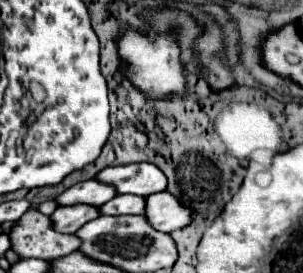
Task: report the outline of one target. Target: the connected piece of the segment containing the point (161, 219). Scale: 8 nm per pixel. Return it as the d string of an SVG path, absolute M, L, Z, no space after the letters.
M167 190L151 194L147 198L145 216L149 218L151 226L161 232L175 232L191 224L191 210L187 210L187 206L183 206L179 198L167 194Z

